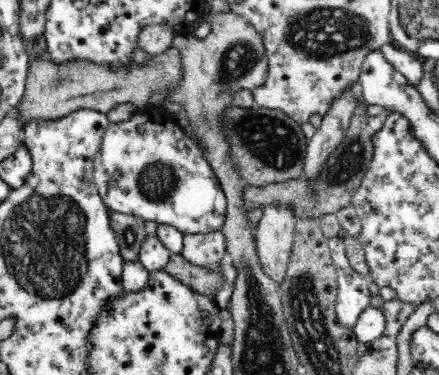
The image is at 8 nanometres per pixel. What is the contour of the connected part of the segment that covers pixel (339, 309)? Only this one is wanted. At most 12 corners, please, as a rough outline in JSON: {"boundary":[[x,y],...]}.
{"boundary":[[328,239],[337,272],[337,322],[353,329],[369,307],[367,277],[349,264],[344,239]]}

